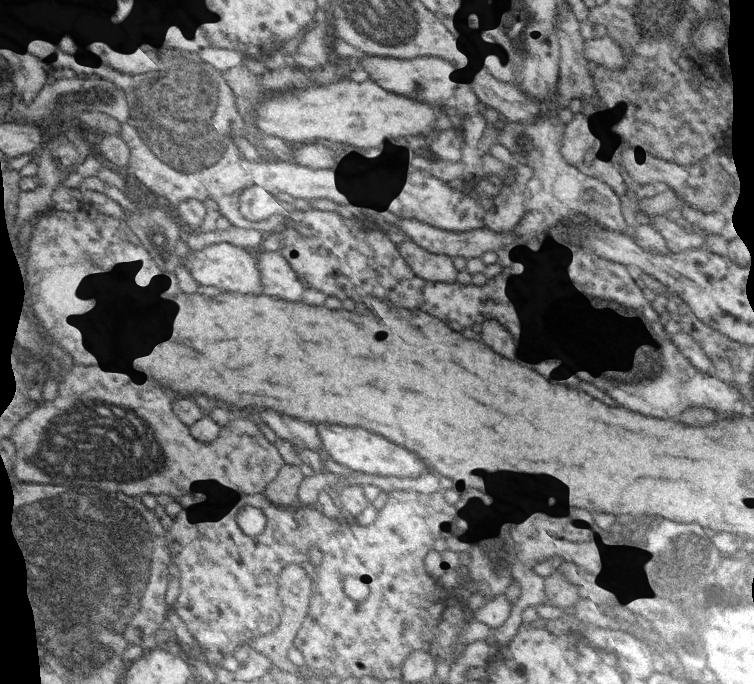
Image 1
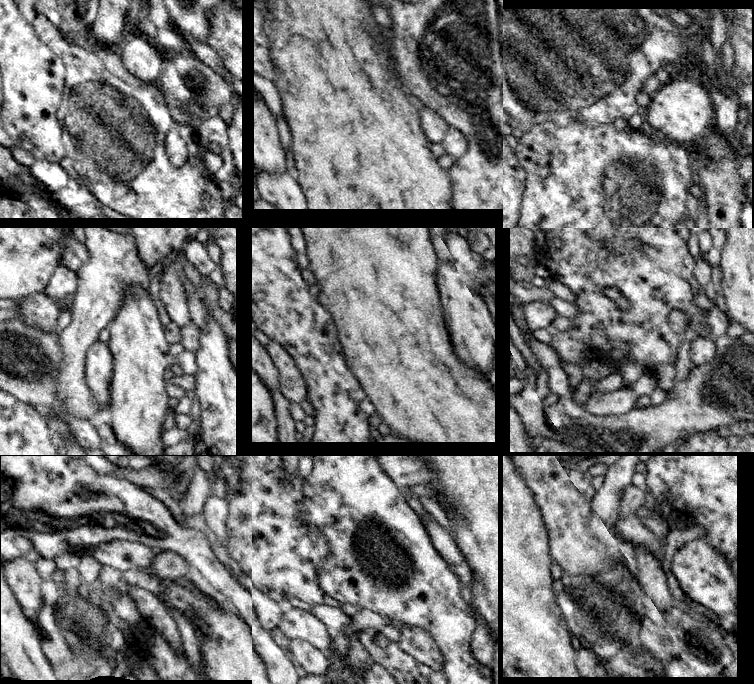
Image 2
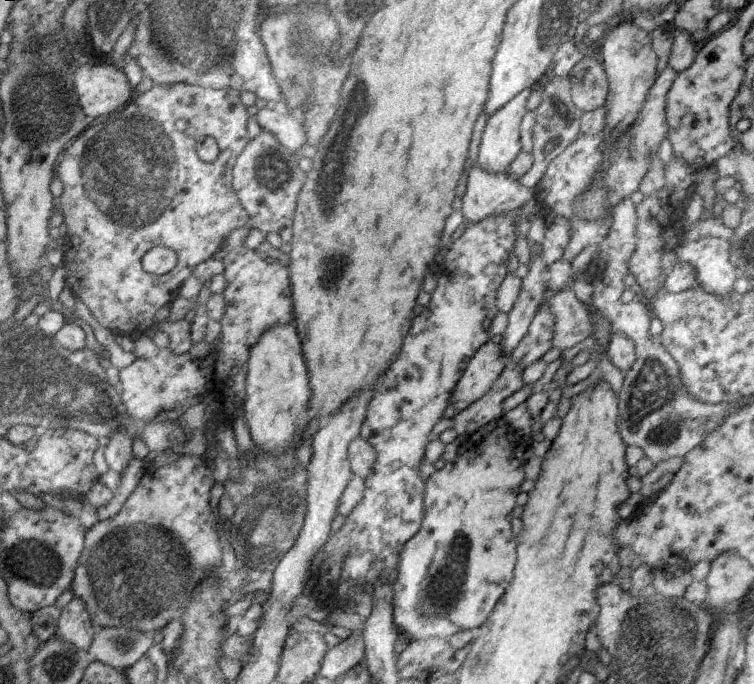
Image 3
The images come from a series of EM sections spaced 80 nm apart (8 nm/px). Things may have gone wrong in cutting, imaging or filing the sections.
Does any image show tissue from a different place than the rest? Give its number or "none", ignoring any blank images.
none

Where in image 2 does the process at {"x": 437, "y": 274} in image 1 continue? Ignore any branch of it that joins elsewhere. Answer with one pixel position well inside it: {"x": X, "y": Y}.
{"x": 292, "y": 388}

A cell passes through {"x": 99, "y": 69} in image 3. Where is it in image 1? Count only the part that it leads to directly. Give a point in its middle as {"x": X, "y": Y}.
{"x": 153, "y": 683}

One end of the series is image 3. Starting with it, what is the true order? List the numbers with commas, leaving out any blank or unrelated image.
3, 2, 1

